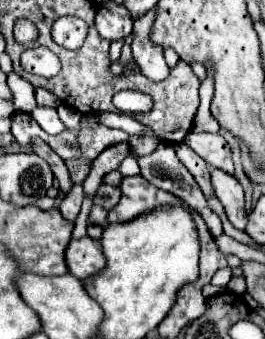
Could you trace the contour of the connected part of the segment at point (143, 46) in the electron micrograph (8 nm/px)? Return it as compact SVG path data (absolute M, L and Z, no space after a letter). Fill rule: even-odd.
M132 41L132 55L136 65L148 79L164 81L168 77L170 69L164 61L162 47L152 45L150 41Z

